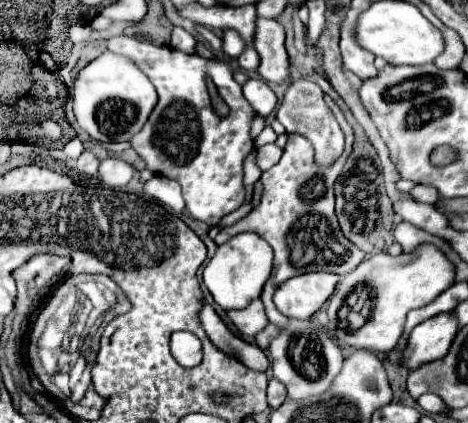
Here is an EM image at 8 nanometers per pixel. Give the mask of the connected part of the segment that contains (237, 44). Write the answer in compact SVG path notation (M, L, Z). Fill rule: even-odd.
M226 32L224 34L224 54L230 58L238 58L244 50L244 42L237 32Z

